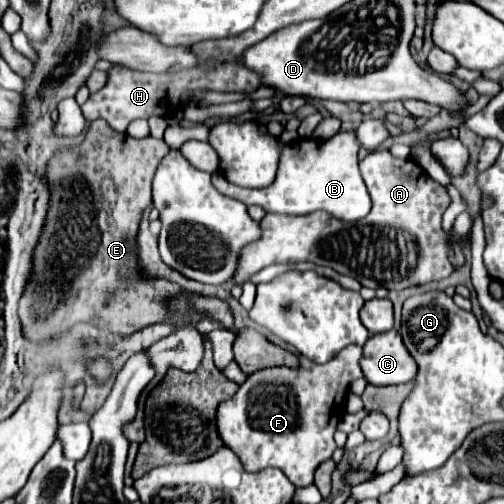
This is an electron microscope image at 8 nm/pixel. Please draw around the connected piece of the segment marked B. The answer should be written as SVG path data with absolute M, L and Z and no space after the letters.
M341 131L327 141L319 139L299 139L295 143L281 145L279 169L275 181L265 189L245 189L237 187L219 173L213 173L213 185L225 197L243 201L245 205L261 205L267 213L285 215L307 215L313 211L327 211L343 221L357 221L371 211L371 199L365 183L361 183L359 173L359 153L361 145L355 131Z

